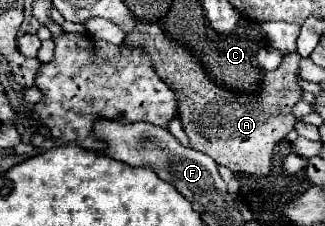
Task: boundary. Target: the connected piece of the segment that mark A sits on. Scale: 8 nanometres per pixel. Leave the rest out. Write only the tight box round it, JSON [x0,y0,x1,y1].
[124,23,302,175]

